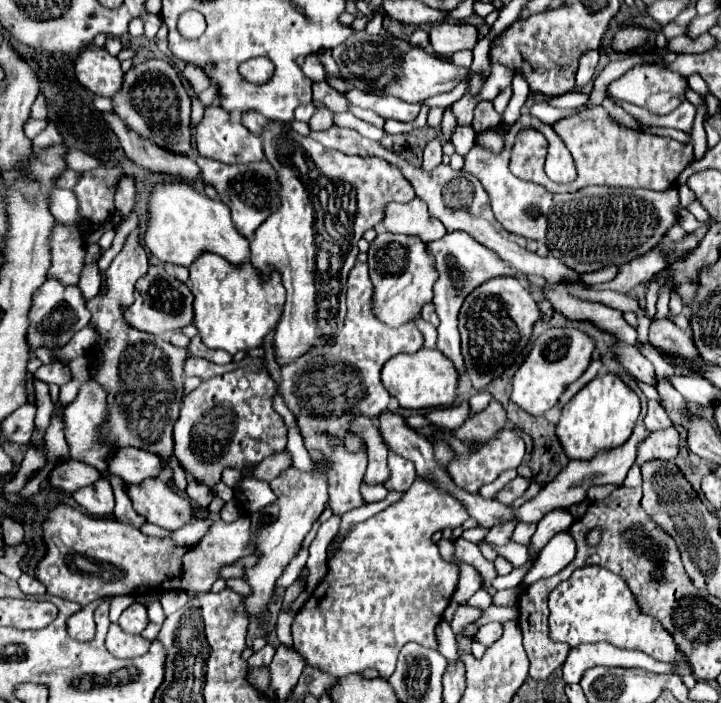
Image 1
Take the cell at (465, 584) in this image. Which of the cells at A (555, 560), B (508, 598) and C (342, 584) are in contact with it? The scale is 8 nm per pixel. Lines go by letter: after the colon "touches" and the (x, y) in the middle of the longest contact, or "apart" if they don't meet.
A: apart
B: apart
C: touches (459, 576)

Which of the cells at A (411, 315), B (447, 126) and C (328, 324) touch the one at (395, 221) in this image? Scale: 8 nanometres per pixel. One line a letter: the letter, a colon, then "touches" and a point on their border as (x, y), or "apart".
A: touches (404, 234)
B: apart
C: touches (391, 202)

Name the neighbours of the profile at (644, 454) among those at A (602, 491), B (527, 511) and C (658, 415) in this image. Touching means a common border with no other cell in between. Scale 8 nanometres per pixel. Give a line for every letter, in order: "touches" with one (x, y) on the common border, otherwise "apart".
A: apart
B: touches (638, 447)
C: touches (660, 429)

